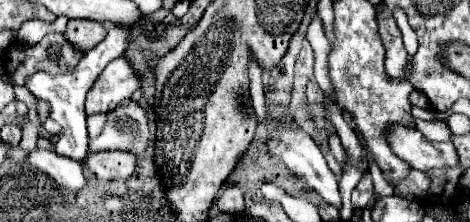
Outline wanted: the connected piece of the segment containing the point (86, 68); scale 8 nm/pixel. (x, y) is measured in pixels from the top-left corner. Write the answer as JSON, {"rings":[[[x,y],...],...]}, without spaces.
{"rings":[[[112,25],[108,27],[108,35],[102,43],[98,43],[92,51],[88,51],[84,55],[84,59],[76,65],[74,73],[66,73],[66,75],[48,75],[48,73],[36,73],[26,81],[26,87],[30,89],[32,95],[36,95],[38,99],[44,99],[50,103],[50,117],[54,121],[58,121],[64,129],[64,133],[60,135],[60,139],[54,145],[54,151],[58,155],[64,155],[68,159],[84,159],[86,151],[88,151],[88,131],[86,131],[86,113],[84,113],[84,99],[90,91],[90,87],[94,85],[94,81],[100,77],[102,69],[124,55],[124,51],[128,49],[130,43],[130,33],[134,27],[124,27],[124,25]]]}

